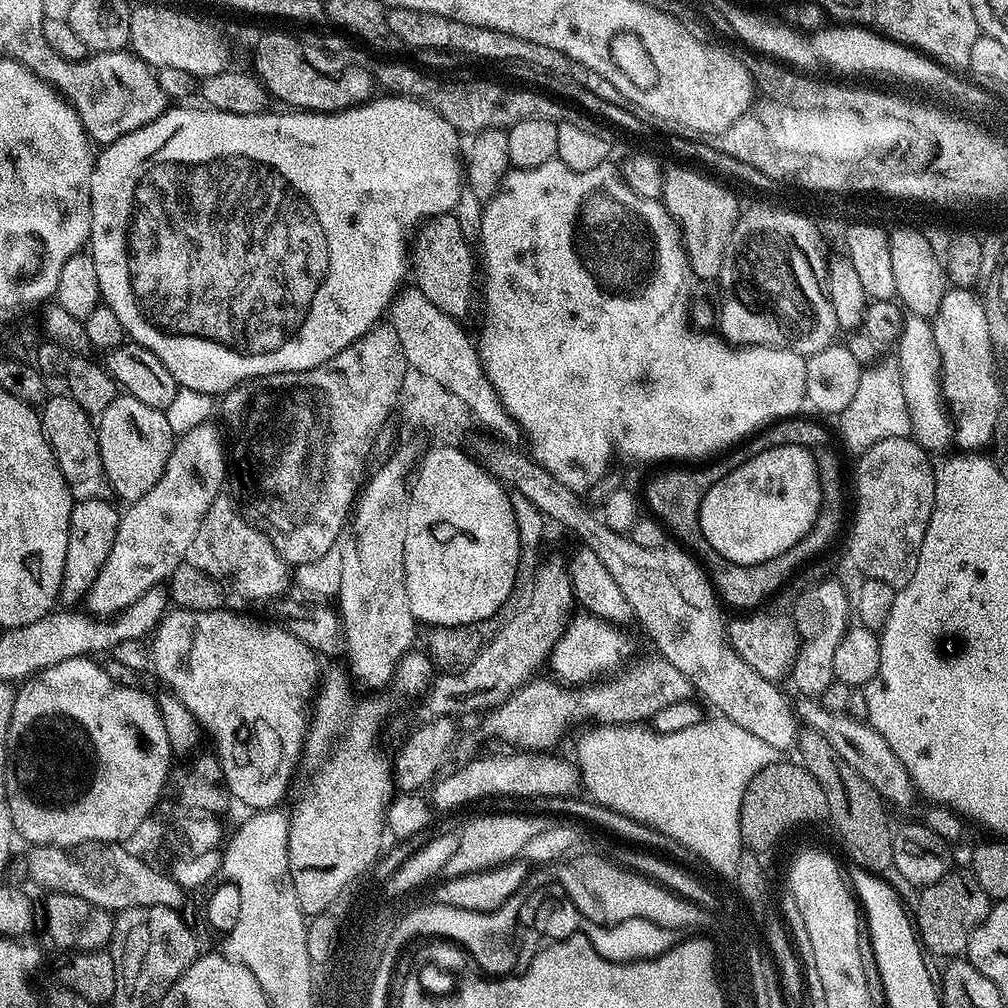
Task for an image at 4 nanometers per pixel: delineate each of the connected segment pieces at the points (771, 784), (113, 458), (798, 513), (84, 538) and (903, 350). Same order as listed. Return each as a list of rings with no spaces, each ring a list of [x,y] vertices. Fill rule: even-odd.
[[[783,760],[758,770],[758,774],[754,774],[746,786],[746,794],[742,798],[740,839],[745,849],[752,849],[757,854],[764,854],[783,832],[799,824],[816,824],[819,820],[828,820],[826,794],[822,786],[818,786],[818,778],[814,778],[814,774],[810,774],[803,764],[791,764]]]
[[[118,394],[98,418],[96,437],[102,454],[102,466],[113,493],[125,502],[142,499],[162,478],[172,452],[174,435],[164,410],[146,406],[138,398]]]
[[[783,444],[749,456],[738,470],[726,474],[724,480],[710,486],[700,507],[700,532],[729,563],[753,566],[771,560],[797,544],[816,525],[819,513],[820,479],[812,451],[797,444]]]
[[[86,499],[77,501],[71,510],[70,526],[68,527],[67,536],[67,552],[66,552],[66,566],[62,574],[62,582],[60,583],[60,595],[58,597],[59,603],[64,606],[76,606],[76,604],[87,597],[88,592],[94,586],[94,582],[100,573],[100,567],[103,566],[115,538],[117,526],[119,526],[120,512],[115,509],[111,501],[100,499]]]
[[[911,314],[905,315],[904,329],[898,343],[898,367],[902,378],[902,394],[906,394],[906,410],[910,414],[911,435],[929,454],[947,453],[954,444],[954,420],[944,397],[940,355],[934,342],[932,320]]]

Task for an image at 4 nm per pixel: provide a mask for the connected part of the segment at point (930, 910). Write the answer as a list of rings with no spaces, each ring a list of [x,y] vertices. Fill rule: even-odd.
[[[949,870],[938,882],[919,889],[914,901],[914,927],[918,939],[929,953],[936,956],[956,958],[967,953],[968,943],[974,930],[988,916],[990,898],[982,886],[978,886],[975,876]]]

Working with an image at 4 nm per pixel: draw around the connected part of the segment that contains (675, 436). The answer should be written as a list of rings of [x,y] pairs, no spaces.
[[[555,159],[555,160],[551,160],[551,161],[550,161],[550,162],[546,162],[546,163],[545,163],[545,164],[543,164],[543,165],[542,165],[542,166],[534,166],[534,167],[533,167],[533,168],[512,168],[512,169],[511,169],[511,170],[510,170],[510,171],[509,171],[509,172],[507,172],[507,173],[506,173],[506,174],[505,174],[505,175],[504,175],[504,181],[503,181],[503,182],[501,182],[501,184],[500,184],[500,189],[499,189],[499,190],[498,190],[498,191],[497,191],[497,192],[495,192],[495,194],[494,194],[494,195],[492,195],[492,198],[491,198],[491,200],[489,200],[489,201],[487,201],[487,203],[485,203],[485,204],[484,204],[484,205],[483,205],[483,208],[484,208],[484,217],[482,217],[482,218],[481,218],[481,220],[480,220],[480,244],[481,244],[481,246],[482,246],[482,247],[484,247],[484,272],[485,272],[485,274],[486,274],[486,275],[488,275],[488,277],[486,277],[486,278],[485,278],[485,280],[484,280],[484,329],[482,329],[482,330],[481,330],[481,332],[480,332],[480,340],[479,340],[479,336],[478,336],[478,353],[479,353],[479,355],[480,355],[480,365],[481,365],[481,367],[482,367],[482,368],[483,368],[483,370],[484,370],[484,373],[485,373],[485,375],[486,375],[486,376],[487,376],[487,377],[488,377],[488,381],[489,381],[489,383],[491,383],[491,384],[492,384],[492,386],[493,386],[493,388],[494,388],[494,390],[495,390],[495,391],[496,391],[496,394],[497,394],[497,396],[498,396],[498,398],[499,398],[499,399],[500,399],[500,402],[501,402],[501,404],[502,404],[502,406],[503,406],[503,407],[504,407],[504,409],[505,409],[505,411],[507,411],[507,412],[508,412],[508,413],[509,413],[509,415],[511,415],[511,416],[512,416],[512,421],[514,421],[514,423],[516,423],[516,426],[517,426],[517,429],[519,429],[519,431],[520,431],[520,432],[521,432],[521,433],[522,433],[522,436],[523,436],[523,432],[524,432],[524,436],[525,436],[525,438],[526,438],[526,439],[528,439],[528,444],[529,444],[529,446],[530,446],[530,447],[532,447],[532,448],[530,448],[530,447],[528,447],[528,448],[529,448],[529,449],[530,449],[530,455],[531,455],[531,457],[532,457],[532,459],[533,459],[533,460],[535,460],[535,461],[536,461],[536,462],[537,462],[537,463],[539,463],[539,464],[541,464],[541,466],[542,466],[542,467],[544,467],[544,468],[545,468],[545,469],[546,469],[546,470],[547,470],[547,471],[548,471],[548,472],[549,472],[549,473],[550,473],[550,474],[552,474],[552,475],[553,475],[553,476],[554,476],[554,478],[556,478],[556,479],[557,479],[557,480],[558,480],[558,482],[562,482],[562,485],[564,485],[564,486],[568,486],[568,487],[570,487],[570,488],[572,488],[572,489],[573,489],[573,491],[575,491],[575,492],[576,492],[576,493],[579,493],[579,494],[584,494],[584,493],[587,493],[587,492],[588,492],[588,491],[589,491],[589,489],[591,489],[591,487],[592,487],[592,485],[594,485],[594,484],[595,484],[595,483],[596,483],[596,482],[598,482],[598,481],[599,481],[599,480],[600,480],[600,479],[602,479],[602,478],[603,478],[603,477],[604,477],[604,476],[606,476],[606,475],[609,475],[609,472],[610,472],[610,468],[608,468],[608,463],[610,463],[610,462],[611,462],[611,460],[612,460],[612,456],[621,456],[621,458],[622,458],[622,459],[624,459],[624,460],[676,460],[676,461],[672,461],[672,462],[700,462],[700,461],[703,461],[703,460],[704,460],[704,459],[705,459],[705,458],[712,458],[712,457],[715,457],[715,456],[716,456],[716,455],[717,455],[717,454],[720,454],[720,453],[723,453],[723,452],[724,452],[724,451],[725,451],[725,450],[728,450],[728,449],[731,449],[731,448],[732,448],[732,447],[733,447],[733,446],[736,446],[736,445],[739,445],[739,444],[740,444],[740,443],[741,443],[741,441],[743,441],[743,440],[744,440],[744,439],[745,439],[745,438],[748,438],[748,437],[751,437],[751,436],[752,436],[752,435],[753,435],[753,434],[755,434],[755,433],[757,433],[757,432],[759,432],[759,431],[761,431],[761,429],[763,429],[763,428],[764,428],[764,427],[765,427],[765,426],[767,426],[767,425],[769,425],[769,424],[771,424],[771,423],[773,423],[773,422],[775,422],[775,421],[778,421],[778,420],[783,420],[783,419],[785,419],[785,418],[792,418],[792,417],[795,417],[795,416],[796,416],[796,415],[797,415],[797,413],[799,413],[799,412],[796,412],[796,411],[798,411],[798,410],[799,410],[799,408],[800,408],[800,407],[802,407],[802,406],[803,406],[803,407],[805,407],[805,404],[806,404],[806,397],[805,397],[805,395],[804,395],[804,391],[805,391],[805,390],[806,390],[806,366],[805,366],[805,365],[804,365],[804,362],[805,362],[805,357],[804,357],[804,356],[803,356],[803,355],[801,355],[801,353],[799,353],[799,352],[793,352],[793,351],[792,351],[792,349],[791,349],[791,348],[764,348],[764,347],[762,347],[762,345],[760,345],[760,344],[749,344],[749,345],[747,345],[747,346],[737,346],[737,345],[736,345],[736,344],[735,344],[735,343],[732,343],[732,342],[729,342],[729,341],[728,341],[728,340],[727,340],[727,339],[725,339],[725,337],[724,337],[724,336],[723,336],[723,335],[720,335],[720,334],[717,334],[717,333],[716,333],[716,332],[715,332],[715,331],[713,331],[713,332],[714,332],[714,333],[712,333],[712,332],[699,332],[699,330],[698,330],[698,329],[696,329],[696,328],[692,328],[692,324],[691,324],[691,322],[690,322],[690,321],[688,321],[688,307],[690,307],[690,306],[691,306],[691,304],[692,304],[692,284],[693,284],[693,285],[694,285],[694,275],[693,275],[693,273],[692,273],[692,267],[691,267],[691,265],[689,265],[689,264],[688,264],[688,251],[687,251],[687,249],[685,249],[685,248],[684,248],[684,238],[683,238],[683,236],[681,236],[681,235],[680,235],[680,225],[679,225],[679,224],[677,224],[677,222],[676,222],[676,219],[675,219],[675,218],[673,218],[673,216],[672,216],[672,215],[670,215],[670,213],[668,213],[668,210],[667,210],[667,208],[665,208],[665,207],[664,207],[664,205],[663,205],[663,203],[661,203],[661,201],[660,201],[660,200],[651,200],[651,199],[650,199],[650,198],[642,198],[642,197],[641,197],[641,196],[640,196],[640,195],[639,195],[639,194],[637,194],[637,192],[635,192],[635,190],[633,190],[633,188],[631,188],[631,186],[630,186],[630,185],[628,185],[628,182],[627,182],[627,179],[625,179],[625,177],[624,177],[624,176],[623,176],[623,175],[622,175],[622,172],[621,172],[621,169],[620,169],[620,168],[619,168],[619,167],[617,167],[617,165],[616,165],[616,168],[615,168],[615,166],[614,166],[614,165],[612,165],[612,162],[605,162],[605,163],[602,163],[602,164],[599,164],[599,165],[598,165],[598,166],[594,166],[594,170],[586,170],[586,171],[585,171],[585,172],[575,172],[575,171],[574,171],[574,170],[570,170],[570,169],[569,169],[569,168],[567,168],[567,167],[566,167],[566,166],[565,166],[565,165],[564,165],[564,163],[562,163],[562,161],[560,161],[560,160],[558,160],[558,159]]]

